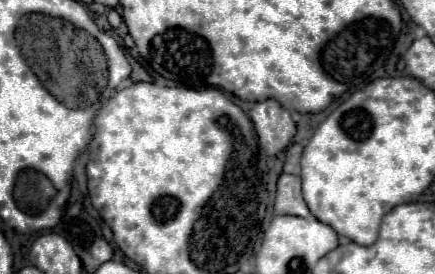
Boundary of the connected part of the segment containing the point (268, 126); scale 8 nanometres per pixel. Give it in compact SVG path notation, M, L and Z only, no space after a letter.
M267 99L255 103L249 111L249 117L253 119L259 145L267 155L277 155L291 143L295 135L295 123L279 101Z

